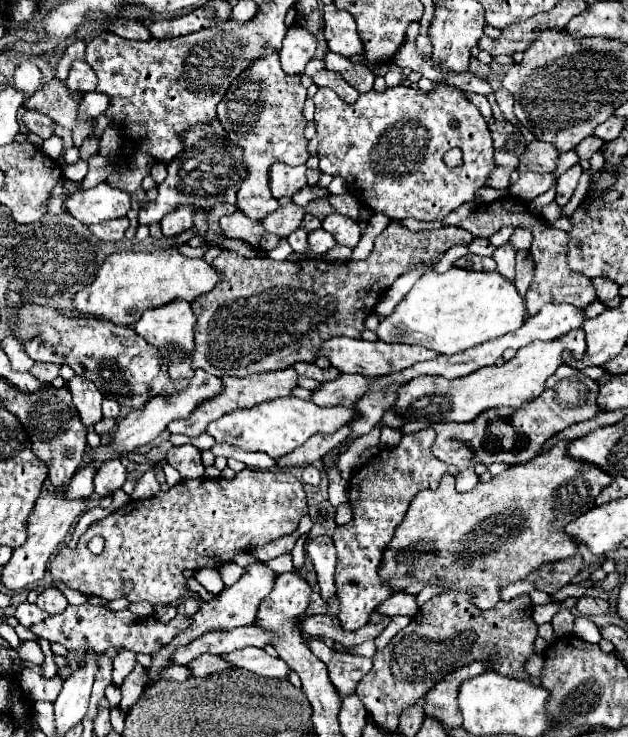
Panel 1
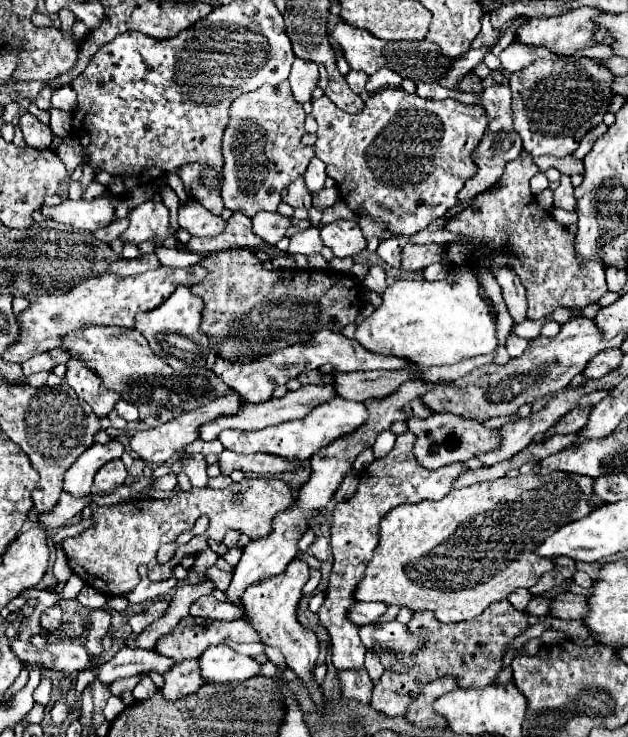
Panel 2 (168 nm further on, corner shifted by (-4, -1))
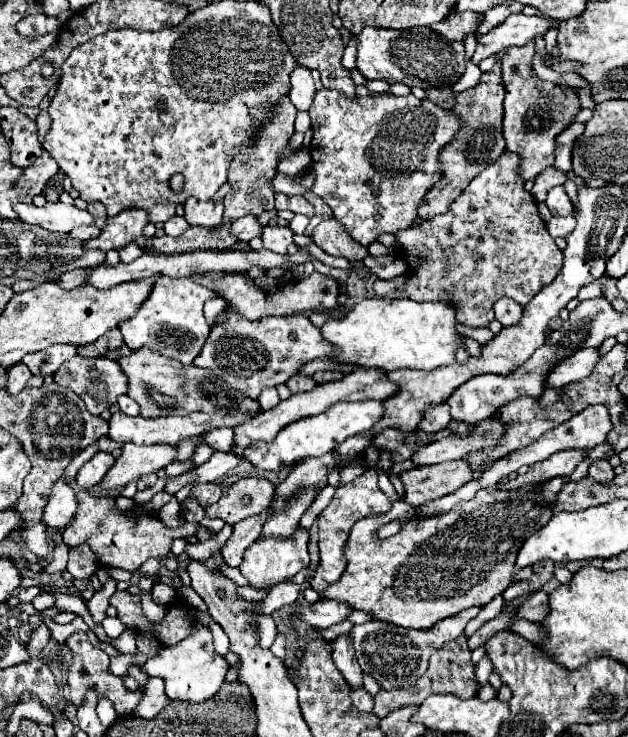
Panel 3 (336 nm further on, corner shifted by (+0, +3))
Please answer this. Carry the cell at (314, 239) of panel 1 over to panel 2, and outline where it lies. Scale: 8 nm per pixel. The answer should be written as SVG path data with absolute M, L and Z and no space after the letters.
M309 227L309 229L299 231L297 235L293 235L289 239L289 247L287 247L285 253L289 253L289 255L297 255L297 253L311 255L311 253L319 253L321 247L323 247L323 241L319 237L319 229Z

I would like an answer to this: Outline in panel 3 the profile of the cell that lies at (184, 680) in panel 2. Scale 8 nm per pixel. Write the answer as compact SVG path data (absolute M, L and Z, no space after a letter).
M151 677L149 683L145 685L143 697L139 701L139 707L135 707L133 715L145 717L145 719L153 719L171 699L165 693L165 683L159 677Z

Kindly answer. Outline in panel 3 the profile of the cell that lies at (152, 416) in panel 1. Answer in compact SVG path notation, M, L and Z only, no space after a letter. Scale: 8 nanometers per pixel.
M61 475L51 487L49 503L43 513L43 523L51 529L65 529L67 523L71 523L73 515L77 513L77 507L79 507L79 501L77 501L75 491L69 479Z

